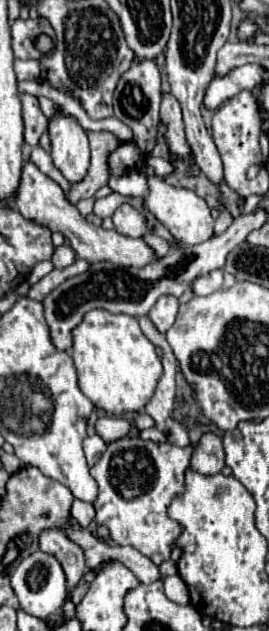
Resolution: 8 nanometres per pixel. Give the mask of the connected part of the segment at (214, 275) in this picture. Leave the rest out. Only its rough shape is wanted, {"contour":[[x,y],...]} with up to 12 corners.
{"contour":[[223,270],[197,278],[193,290],[197,296],[217,292],[223,284]]}

